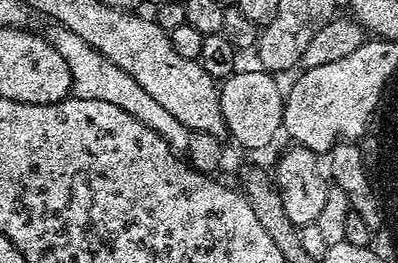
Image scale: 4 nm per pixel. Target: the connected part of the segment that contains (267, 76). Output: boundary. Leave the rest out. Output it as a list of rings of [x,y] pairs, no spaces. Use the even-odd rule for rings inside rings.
[[[260,68],[238,69],[236,74],[220,83],[221,107],[228,137],[233,137],[245,150],[261,150],[273,142],[273,137],[283,130],[285,120],[285,94],[283,86],[272,73]]]

